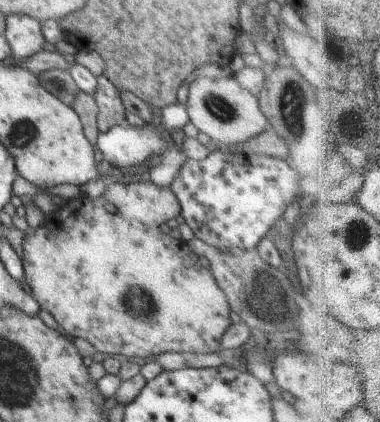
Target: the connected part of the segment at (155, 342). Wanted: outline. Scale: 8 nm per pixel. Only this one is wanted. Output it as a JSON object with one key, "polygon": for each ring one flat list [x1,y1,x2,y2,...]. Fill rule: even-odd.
{"polygon":[[136,178,134,180,111,180,108,181,106,191,100,198,92,200,84,194,80,194,78,198,67,201,63,207,57,207,50,216,45,216,43,225,36,229,29,229,24,238,24,256,22,256,21,264,24,268,25,280,32,289,32,295,38,302,40,308,47,310,54,316,56,322,73,337,79,337,87,340,96,348,96,353,104,353,104,356,118,357,121,359,140,360,149,356,157,356,166,351,174,351,176,353,216,353,220,351,220,338,224,332,231,326,229,303,224,292,218,287,211,271,201,265,198,257,186,246,185,242,178,241,169,234,164,234,160,230,160,225,173,218,177,218,181,214,181,207,177,197,170,187,162,187,152,183,151,180,144,182],[142,288,150,300,143,300,141,297]]}

